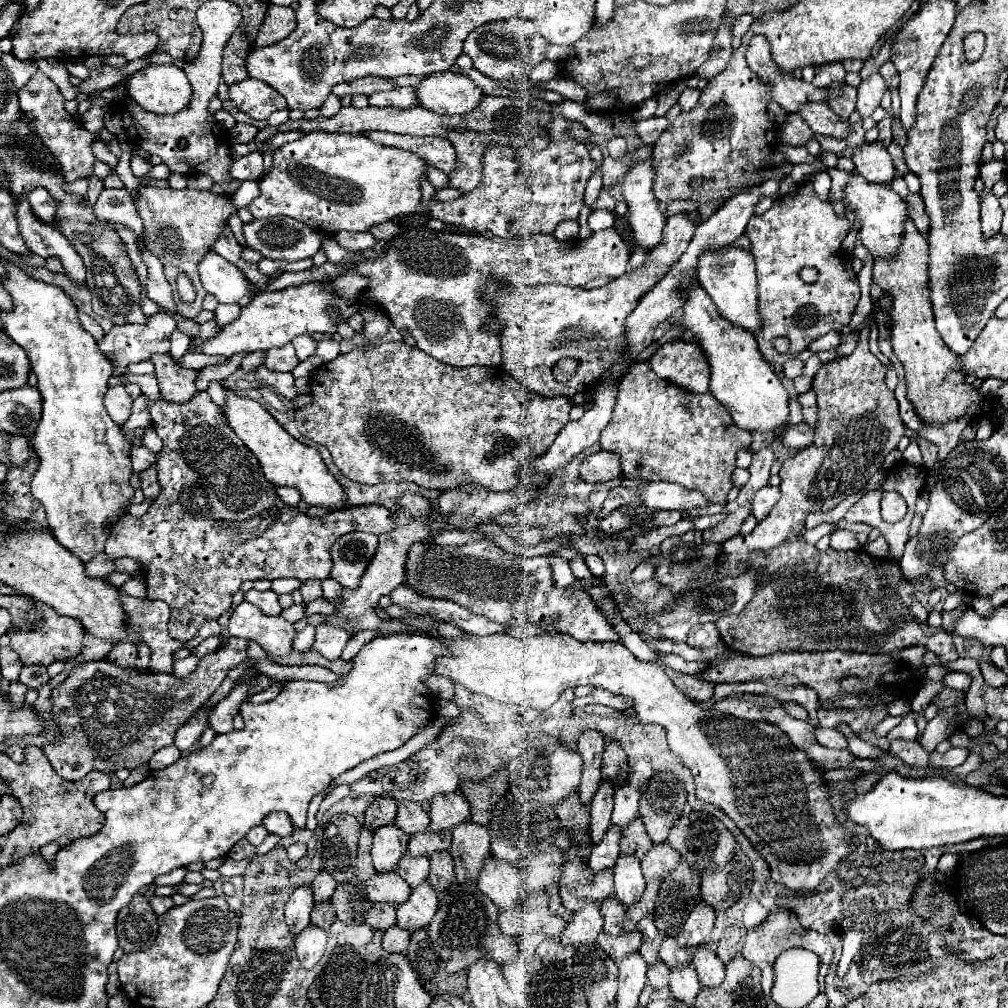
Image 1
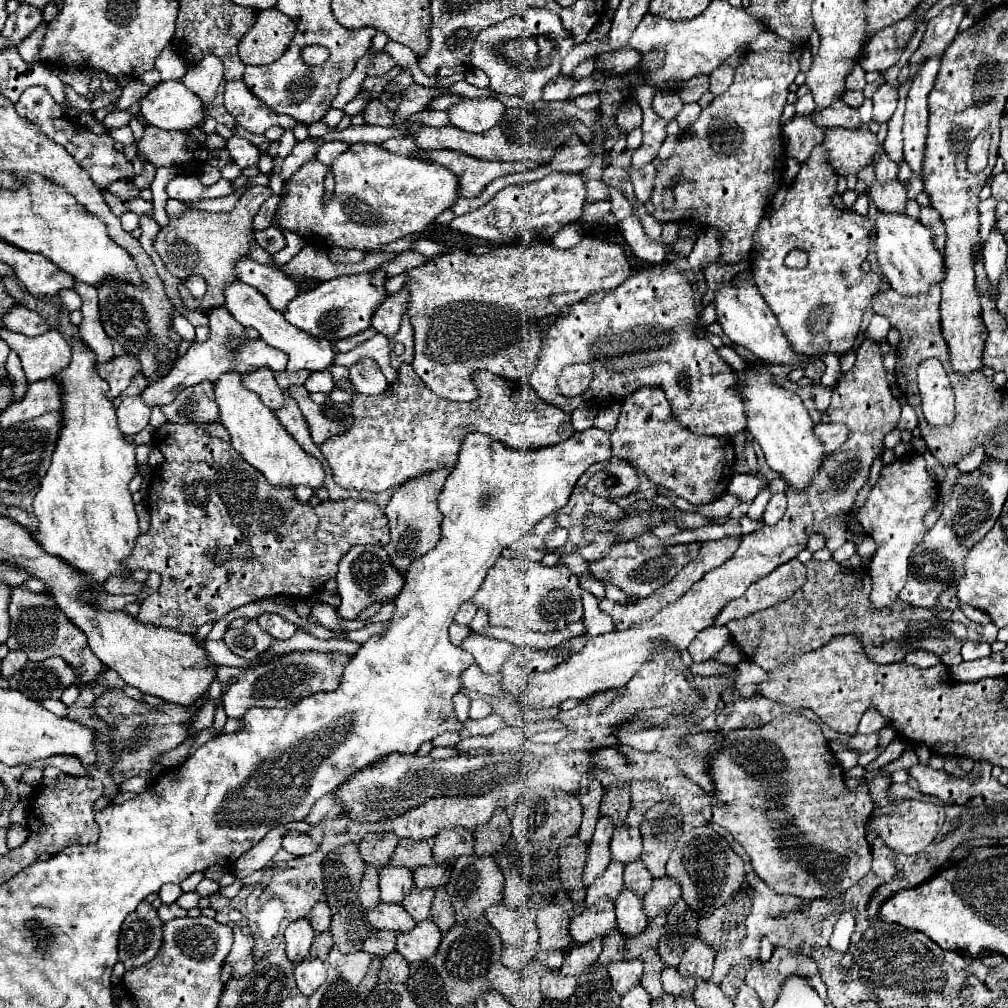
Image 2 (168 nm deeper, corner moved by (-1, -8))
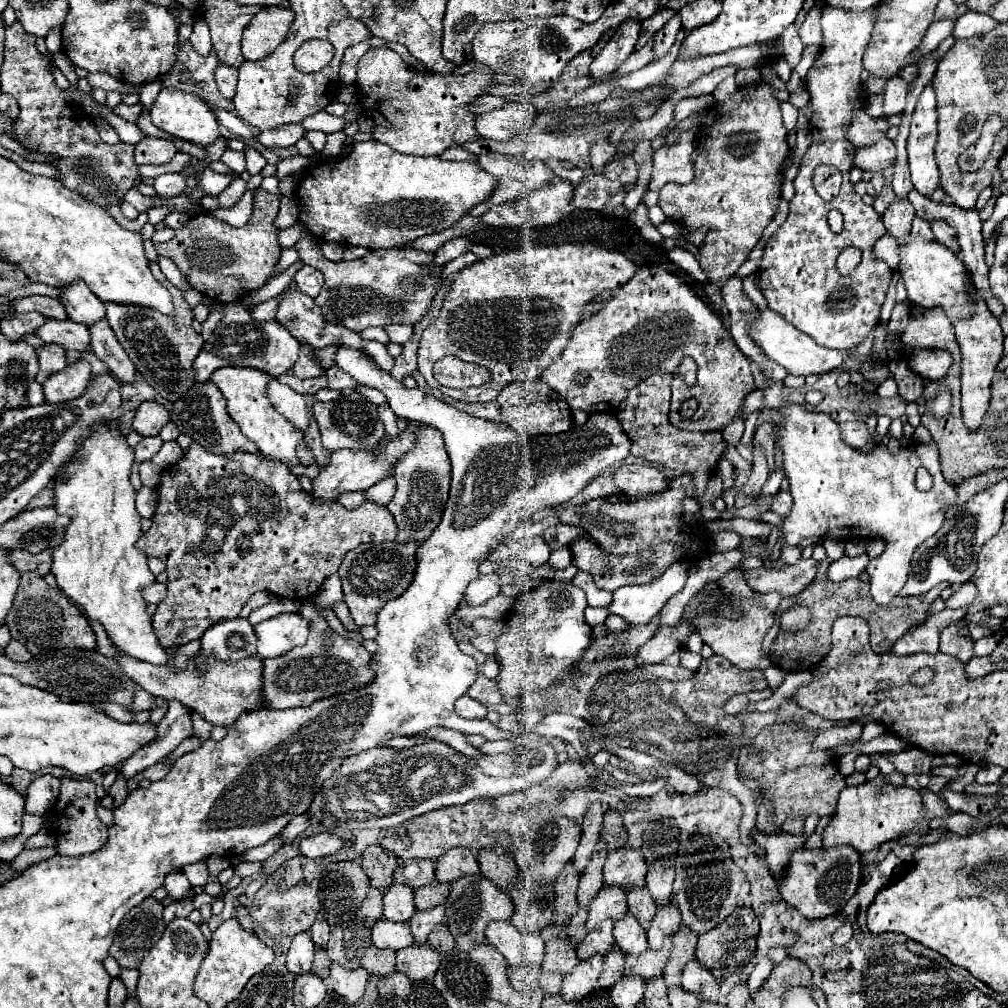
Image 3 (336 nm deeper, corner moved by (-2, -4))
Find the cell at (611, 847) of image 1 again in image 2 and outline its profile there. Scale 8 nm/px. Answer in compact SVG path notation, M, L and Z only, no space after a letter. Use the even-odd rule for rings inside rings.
M610 863L608 869L602 873L602 877L598 877L596 883L586 889L584 905L586 905L586 907L592 907L592 905L596 905L602 897L614 901L614 899L620 895L620 891L624 889L622 873L624 873L624 865L612 865L612 863Z

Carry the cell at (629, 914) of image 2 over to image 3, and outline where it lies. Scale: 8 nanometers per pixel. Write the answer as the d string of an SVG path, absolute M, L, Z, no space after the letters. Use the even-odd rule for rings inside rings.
M629 911L625 913L625 917L621 917L621 921L615 923L613 935L615 935L615 945L623 953L639 955L639 953L643 953L647 949L645 929L641 927L641 923Z

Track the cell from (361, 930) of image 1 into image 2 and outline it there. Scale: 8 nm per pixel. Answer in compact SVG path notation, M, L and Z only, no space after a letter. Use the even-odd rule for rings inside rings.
M332 949L330 955L328 955L328 965L330 965L330 969L338 971L338 977L342 981L356 987L364 979L364 975L368 971L370 957L364 951L354 953L354 955L342 955L340 951Z

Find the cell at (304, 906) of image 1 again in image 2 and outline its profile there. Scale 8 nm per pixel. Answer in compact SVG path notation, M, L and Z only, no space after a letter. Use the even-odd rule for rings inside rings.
M300 919L286 929L286 955L288 959L298 965L308 957L310 945L314 939L314 929L308 919Z

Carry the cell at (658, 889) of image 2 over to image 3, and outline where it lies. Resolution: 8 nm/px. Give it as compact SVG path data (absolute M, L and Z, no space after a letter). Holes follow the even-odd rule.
M669 901L669 905L659 905L657 913L647 929L647 941L653 949L659 949L667 935L673 935L681 925L679 909Z

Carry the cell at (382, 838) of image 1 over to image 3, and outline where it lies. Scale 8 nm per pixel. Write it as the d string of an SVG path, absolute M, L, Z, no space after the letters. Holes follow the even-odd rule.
M389 885L383 893L383 917L391 921L409 921L415 913L413 905L413 891L409 885Z

